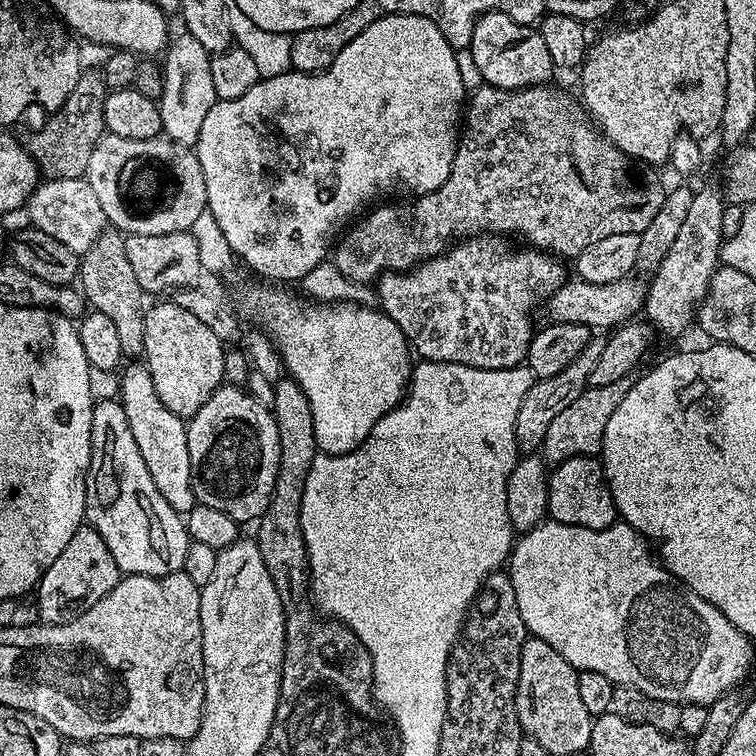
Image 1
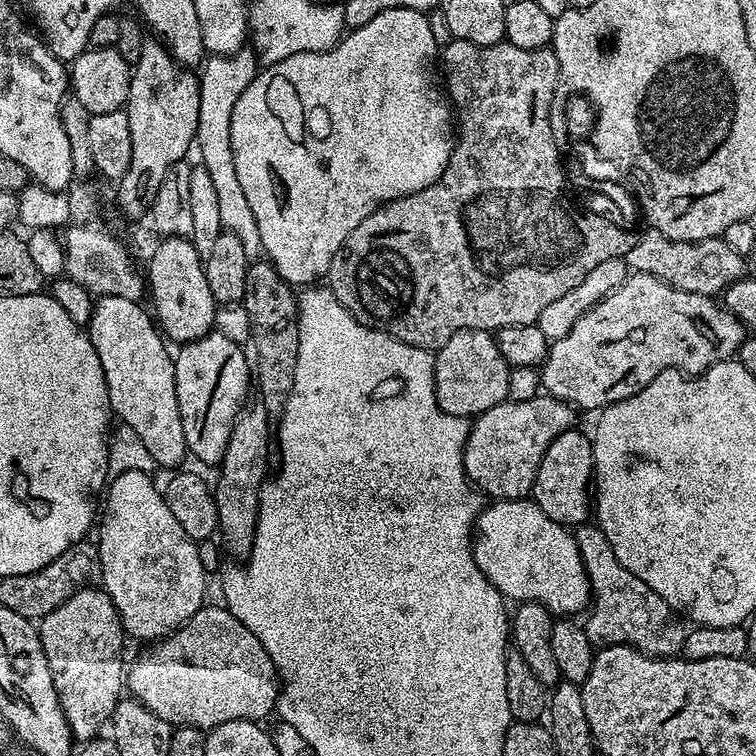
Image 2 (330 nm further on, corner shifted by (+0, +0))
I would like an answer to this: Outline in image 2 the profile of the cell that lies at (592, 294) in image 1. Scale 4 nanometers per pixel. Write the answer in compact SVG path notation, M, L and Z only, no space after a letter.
M467 328L452 334L435 357L435 396L444 413L468 420L508 399L512 368L502 358L492 332Z

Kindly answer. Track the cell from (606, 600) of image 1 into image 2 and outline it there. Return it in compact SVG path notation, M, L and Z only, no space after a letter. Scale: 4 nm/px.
M531 498L492 500L476 519L472 553L478 570L509 601L538 603L556 618L583 613L589 607L588 575L575 535L542 514Z

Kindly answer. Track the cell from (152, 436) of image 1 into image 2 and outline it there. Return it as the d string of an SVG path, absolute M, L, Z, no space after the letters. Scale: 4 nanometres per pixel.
M99 297L92 305L92 317L86 331L96 347L98 362L102 362L110 406L113 413L118 414L119 423L130 426L130 430L135 430L138 438L142 438L157 469L176 470L183 465L180 463L184 456L186 460L189 455L174 386L176 362L165 337L157 331L149 309L142 305L140 300L130 298Z

